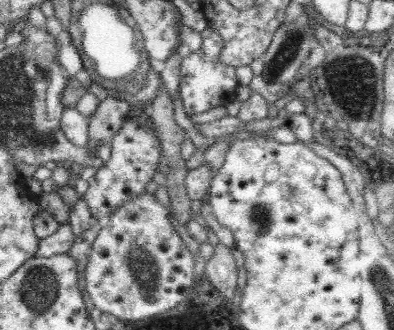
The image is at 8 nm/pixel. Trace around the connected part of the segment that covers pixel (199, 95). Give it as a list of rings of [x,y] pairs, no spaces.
[[[209,27],[200,33],[203,38],[199,51],[193,52],[190,56],[182,58],[180,95],[184,109],[188,115],[207,112],[210,108],[226,105],[229,94],[236,93],[240,85],[235,76],[234,66],[223,64],[220,61],[219,53],[223,48],[223,39]]]

